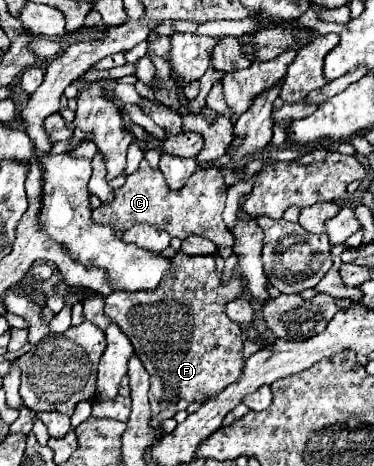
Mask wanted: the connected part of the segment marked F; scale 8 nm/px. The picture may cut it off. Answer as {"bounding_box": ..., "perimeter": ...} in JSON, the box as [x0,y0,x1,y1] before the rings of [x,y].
{"bounding_box":[105,252,243,426],"perimeter":[[[179,252],[171,258],[171,270],[163,284],[155,290],[139,290],[139,292],[113,292],[105,296],[105,316],[109,316],[121,332],[131,340],[135,354],[141,358],[145,370],[151,376],[149,400],[153,410],[159,410],[157,416],[151,418],[151,426],[159,426],[163,420],[173,418],[179,410],[187,410],[191,402],[207,402],[211,396],[217,396],[227,388],[233,380],[239,378],[243,370],[243,338],[239,326],[225,314],[227,300],[243,296],[243,280],[238,265],[233,269],[233,278],[229,284],[221,282],[221,274],[215,272],[215,256],[199,254],[189,256]]]}

